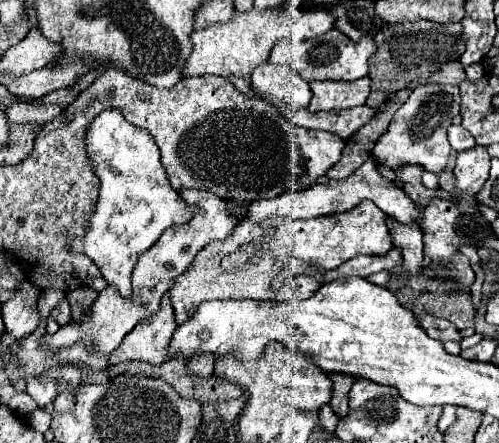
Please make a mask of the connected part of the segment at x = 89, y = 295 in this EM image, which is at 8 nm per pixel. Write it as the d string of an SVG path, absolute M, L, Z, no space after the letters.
M81 286L81 292L79 290L69 292L67 300L69 300L69 306L71 306L71 320L79 322L83 318L83 314L89 312L95 298L97 298L97 292L91 290L89 286Z

